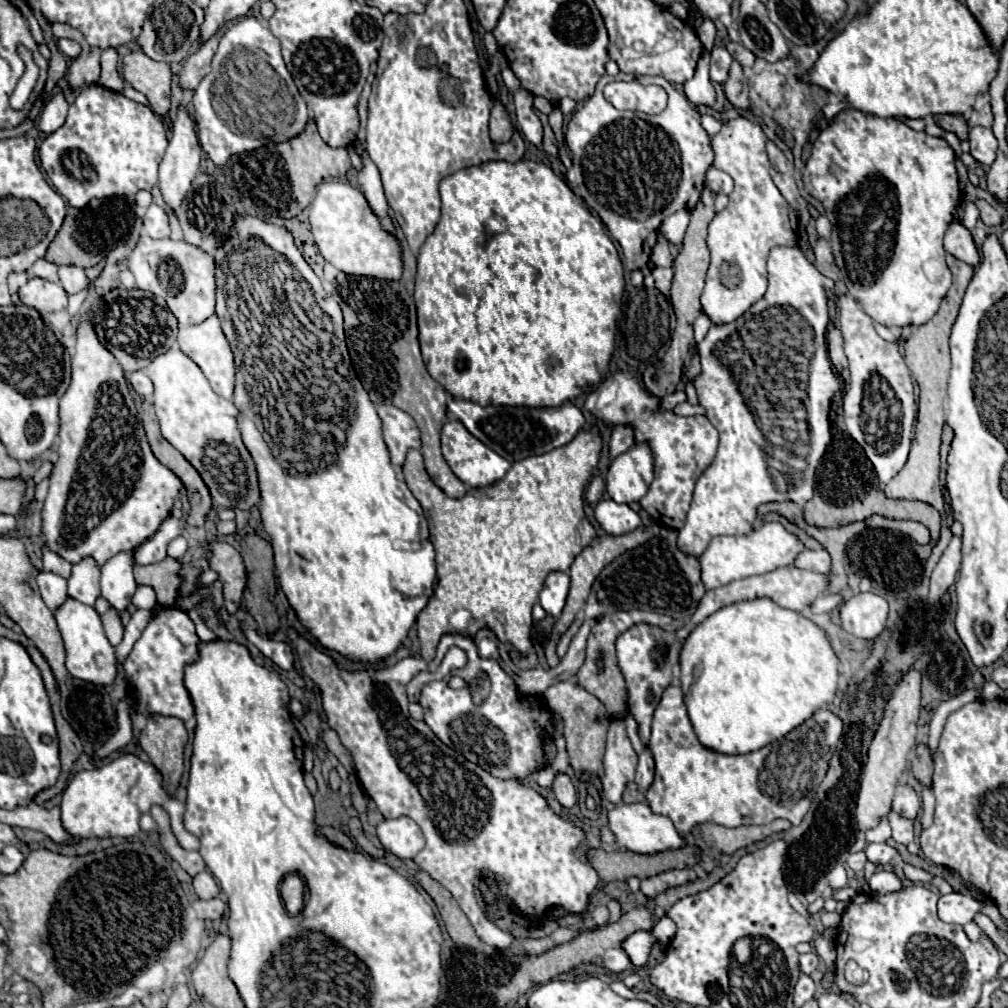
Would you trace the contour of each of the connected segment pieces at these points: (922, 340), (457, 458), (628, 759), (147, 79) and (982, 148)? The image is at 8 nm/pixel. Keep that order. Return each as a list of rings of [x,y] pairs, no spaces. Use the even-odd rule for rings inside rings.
[[[946,255],[946,263],[948,263],[948,267],[954,275],[954,283],[952,283],[948,295],[944,297],[944,301],[940,305],[940,311],[926,325],[908,329],[908,337],[904,337],[904,343],[902,343],[904,361],[910,367],[912,377],[916,379],[916,383],[920,387],[918,423],[916,423],[916,429],[914,429],[914,441],[912,441],[912,449],[910,449],[910,455],[908,455],[908,461],[906,461],[904,469],[884,487],[884,493],[892,499],[924,501],[924,503],[934,505],[940,513],[944,513],[943,485],[940,479],[940,446],[942,427],[944,427],[946,381],[948,381],[948,373],[950,373],[948,339],[950,339],[952,325],[958,317],[958,309],[960,309],[964,291],[966,291],[968,283],[972,281],[972,275],[974,275],[974,269],[968,263],[964,263],[964,261],[960,261],[952,255]]]
[[[448,421],[442,427],[442,455],[446,463],[450,465],[452,473],[470,487],[484,487],[504,477],[504,473],[510,469],[510,463],[500,457],[496,451],[486,447],[480,439],[476,439],[460,421]]]
[[[612,721],[608,739],[606,739],[606,753],[602,759],[604,775],[600,777],[602,783],[602,797],[612,803],[622,801],[622,791],[628,781],[634,781],[638,757],[626,737],[626,729],[622,721]]]
[[[130,51],[122,57],[122,77],[148,97],[150,109],[156,115],[170,111],[172,71],[168,63],[154,61],[144,51]]]
[[[972,127],[970,129],[970,153],[972,157],[984,165],[984,167],[990,167],[996,159],[996,151],[998,151],[998,141],[992,133],[992,129],[986,129],[986,127]]]

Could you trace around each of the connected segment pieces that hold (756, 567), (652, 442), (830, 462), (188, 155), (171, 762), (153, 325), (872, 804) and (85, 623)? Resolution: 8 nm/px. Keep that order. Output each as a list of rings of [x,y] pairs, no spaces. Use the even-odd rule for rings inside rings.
[[[776,521],[764,523],[760,529],[756,529],[748,537],[732,537],[732,535],[714,537],[710,541],[708,549],[704,551],[704,555],[700,557],[702,581],[704,581],[706,589],[716,589],[716,587],[728,585],[732,581],[744,579],[744,577],[762,575],[762,573],[792,565],[796,555],[802,553],[804,549],[806,549],[804,543],[796,535],[786,531],[782,523],[776,523]]]
[[[618,371],[586,397],[584,409],[608,427],[630,425],[634,429],[634,441],[648,443],[654,455],[654,493],[646,493],[640,505],[656,523],[680,531],[690,509],[694,485],[716,457],[718,433],[704,415],[680,417],[674,411],[660,409],[660,403],[660,397],[644,391],[632,373]]]
[[[834,435],[820,467],[816,469],[816,495],[804,505],[804,519],[816,527],[838,527],[842,525],[842,517],[846,525],[858,521],[856,511],[860,511],[860,501],[866,497],[868,489],[876,487],[876,475],[870,469],[872,463],[864,449],[850,435]]]
[[[180,107],[180,109],[178,109],[178,117],[176,117],[174,127],[172,127],[170,145],[168,145],[166,155],[164,155],[162,163],[160,163],[160,181],[158,181],[158,187],[160,187],[160,191],[162,191],[162,197],[164,197],[166,205],[168,205],[172,211],[178,211],[178,209],[180,209],[182,199],[186,197],[192,179],[198,175],[200,159],[202,159],[202,149],[200,149],[196,131],[194,131],[194,121],[192,121],[190,115]]]
[[[150,715],[146,727],[140,733],[140,747],[148,755],[150,763],[164,777],[164,789],[174,795],[184,773],[184,745],[188,731],[178,717]]]
[[[112,289],[92,309],[92,327],[100,343],[118,359],[124,371],[144,369],[156,355],[176,343],[178,321],[162,297],[142,289]]]
[[[910,667],[910,671],[902,677],[902,681],[896,685],[890,699],[886,701],[878,731],[868,749],[868,761],[860,775],[858,803],[856,803],[856,821],[860,831],[876,827],[880,817],[890,813],[896,783],[906,769],[910,749],[916,745],[914,739],[916,739],[916,723],[920,717],[920,677],[922,677],[920,671]]]
[[[68,597],[68,601],[54,615],[66,647],[66,669],[72,673],[72,677],[88,681],[92,685],[112,685],[118,673],[116,655],[114,655],[114,647],[108,643],[104,635],[98,613],[92,607],[80,601],[72,601]]]

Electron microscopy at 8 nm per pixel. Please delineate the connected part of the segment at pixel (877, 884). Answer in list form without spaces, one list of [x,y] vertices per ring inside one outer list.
[[[878,869],[872,879],[870,879],[870,891],[872,893],[892,893],[892,891],[900,891],[904,887],[904,883],[898,879],[896,873],[892,871],[884,871],[884,869]]]

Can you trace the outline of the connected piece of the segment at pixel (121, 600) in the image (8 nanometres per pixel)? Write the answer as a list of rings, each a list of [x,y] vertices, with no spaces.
[[[118,553],[116,557],[108,559],[106,565],[102,567],[100,577],[102,597],[120,615],[128,609],[130,599],[138,587],[132,569],[134,569],[134,557],[130,553]]]

